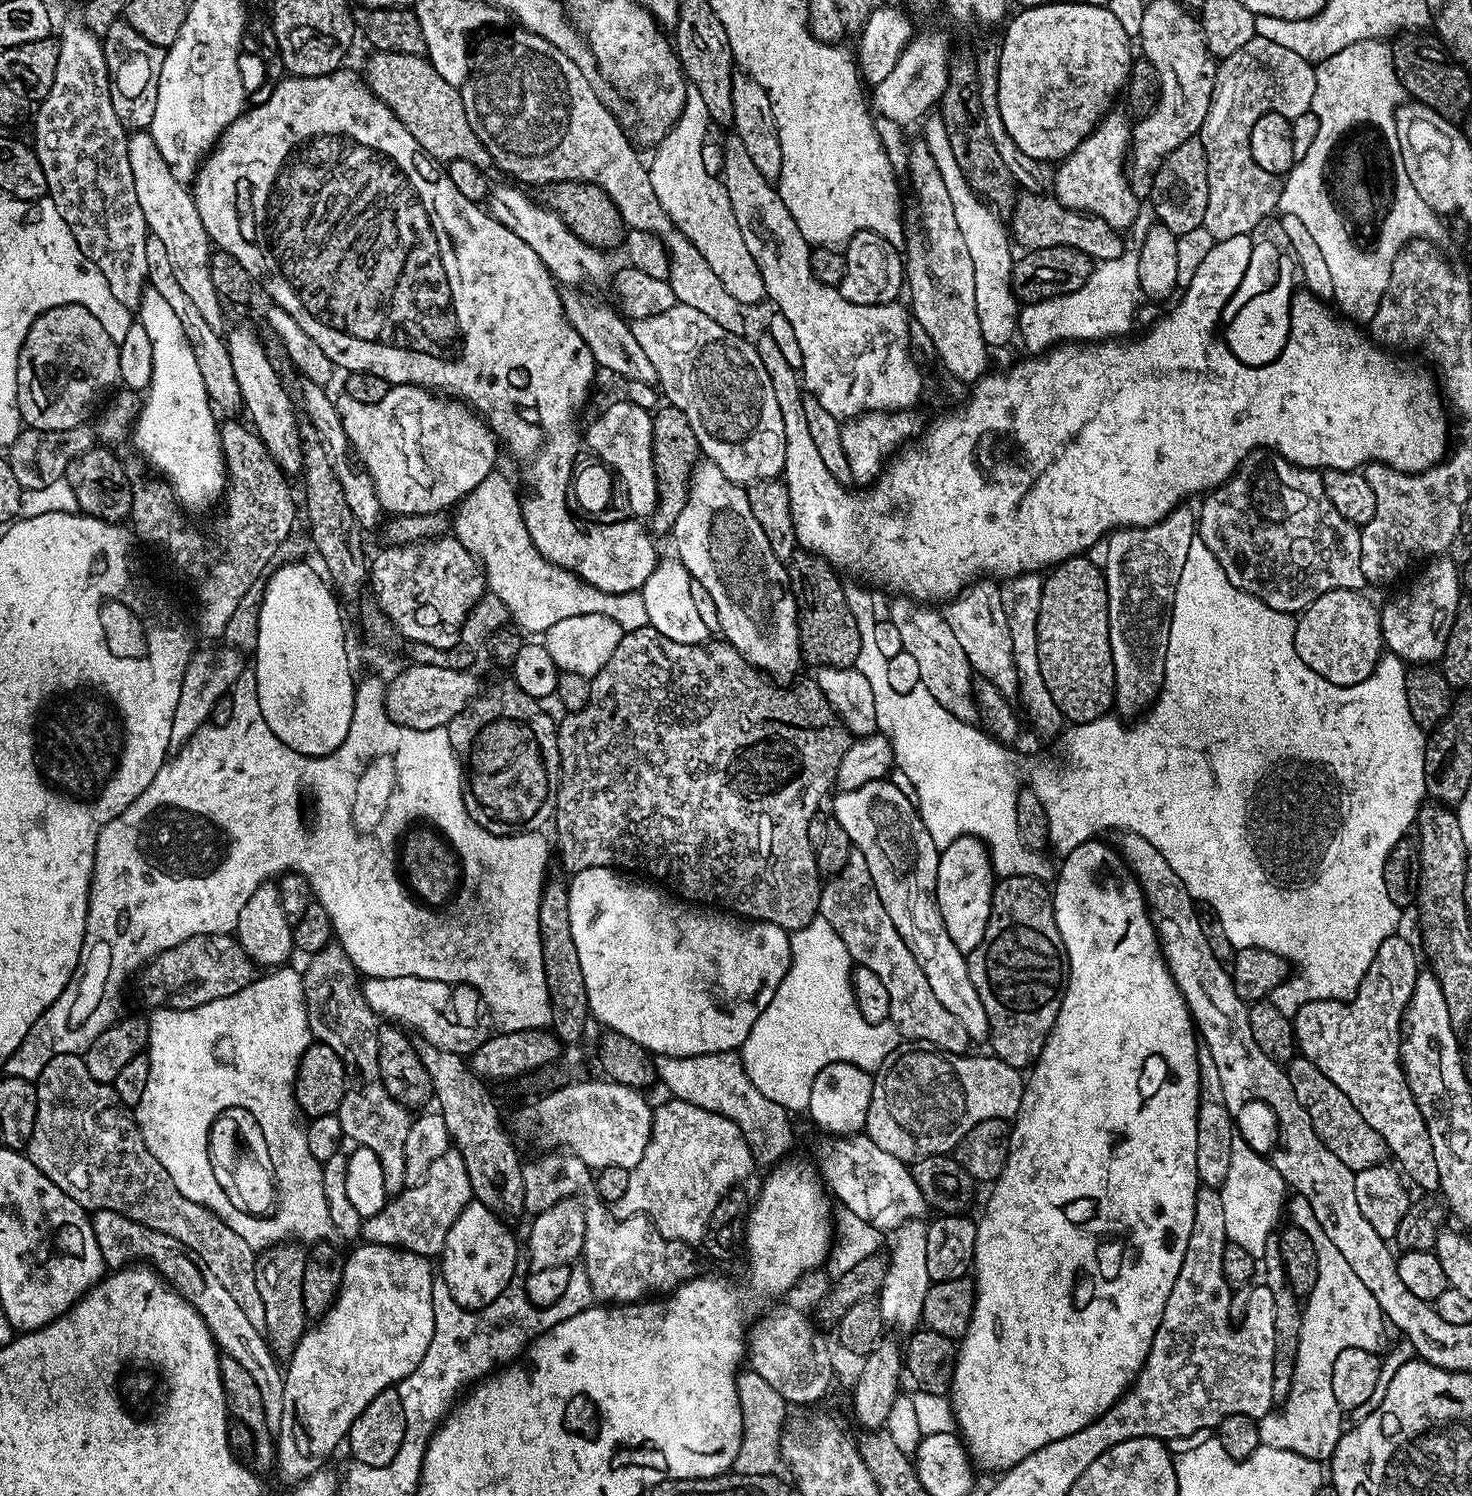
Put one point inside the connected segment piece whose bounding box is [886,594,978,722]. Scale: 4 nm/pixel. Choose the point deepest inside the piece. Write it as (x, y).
(943, 667)

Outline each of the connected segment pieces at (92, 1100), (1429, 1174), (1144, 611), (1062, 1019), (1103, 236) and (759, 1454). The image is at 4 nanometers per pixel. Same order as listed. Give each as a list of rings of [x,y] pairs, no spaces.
[[[80,1054],[75,1056],[55,1056],[50,1062],[46,1062],[42,1074],[34,1083],[36,1085],[38,1106],[34,1118],[34,1134],[30,1138],[26,1149],[28,1160],[34,1162],[34,1166],[38,1170],[42,1170],[42,1174],[46,1174],[46,1178],[50,1178],[50,1182],[54,1182],[54,1186],[58,1186],[58,1190],[62,1190],[70,1198],[74,1198],[74,1202],[78,1202],[85,1210],[114,1210],[134,1222],[146,1225],[150,1230],[158,1230],[162,1234],[170,1234],[170,1238],[178,1238],[178,1242],[182,1242],[182,1246],[190,1249],[206,1265],[210,1270],[210,1274],[214,1274],[214,1278],[218,1278],[218,1282],[222,1282],[222,1286],[226,1286],[226,1290],[232,1295],[234,1302],[238,1302],[238,1306],[242,1306],[242,1314],[246,1314],[246,1318],[250,1318],[250,1322],[254,1322],[256,1328],[263,1330],[266,1326],[266,1306],[262,1306],[262,1294],[258,1294],[258,1286],[256,1285],[257,1253],[250,1246],[246,1246],[246,1242],[242,1242],[242,1238],[238,1238],[238,1234],[234,1234],[234,1230],[230,1230],[230,1226],[226,1226],[226,1222],[219,1220],[209,1208],[202,1206],[198,1202],[190,1202],[190,1198],[183,1196],[178,1190],[178,1186],[174,1186],[174,1182],[170,1178],[170,1174],[166,1174],[162,1162],[154,1159],[150,1154],[150,1150],[144,1145],[140,1127],[136,1125],[135,1115],[124,1107],[124,1103],[118,1098],[115,1087],[90,1078],[90,1070],[86,1070],[86,1062],[83,1055]]]
[[[1393,934],[1378,946],[1378,954],[1374,954],[1374,962],[1370,962],[1370,970],[1366,970],[1351,1000],[1312,1000],[1304,1004],[1296,1011],[1292,1031],[1299,1055],[1330,1078],[1367,1117],[1369,1125],[1379,1129],[1387,1151],[1396,1155],[1399,1171],[1425,1188],[1425,1193],[1432,1194],[1440,1187],[1438,1162],[1434,1162],[1426,1122],[1400,1063],[1404,1010],[1414,994],[1414,982],[1422,964],[1416,961],[1411,942],[1400,935]]]
[[[1188,506],[1173,508],[1169,516],[1163,516],[1156,524],[1145,528],[1118,528],[1106,540],[1108,549],[1104,552],[1104,560],[1102,559],[1102,571],[1108,587],[1110,654],[1116,683],[1114,708],[1124,718],[1139,717],[1141,713],[1151,708],[1156,697],[1160,695],[1160,689],[1164,686],[1170,622],[1172,609],[1176,603],[1174,594],[1178,586],[1178,578],[1182,578],[1184,573],[1186,554],[1192,552],[1192,546],[1198,540],[1197,513],[1193,509],[1191,512],[1184,507]]]
[[[1093,838],[1080,844],[1069,856],[1063,857],[1061,864],[1064,865],[1061,868],[1059,865],[1054,876],[1052,909],[1056,911],[1058,934],[1062,934],[1064,943],[1068,985],[1064,987],[1062,1006],[1042,1046],[1042,1054],[1027,1073],[1024,1097],[1010,1128],[1006,1166],[991,1185],[988,1205],[985,1206],[984,1213],[978,1216],[976,1226],[976,1305],[970,1318],[970,1326],[958,1344],[950,1399],[964,1447],[967,1448],[969,1457],[984,1468],[1007,1470],[1014,1467],[1022,1462],[1022,1458],[1026,1458],[1026,1454],[1034,1454],[1034,1450],[1042,1450],[1042,1446],[1058,1442],[1058,1438],[1066,1438],[1090,1426],[1128,1391],[1140,1372],[1140,1367],[1146,1362],[1148,1351],[1154,1342],[1154,1334],[1166,1310],[1166,1298],[1170,1298],[1170,1290],[1174,1290],[1178,1270],[1182,1270],[1182,1258],[1186,1258],[1190,1217],[1194,1214],[1198,1187],[1198,1033],[1184,995],[1168,973],[1168,964],[1160,950],[1160,939],[1156,936],[1156,927],[1152,925],[1148,905],[1144,903],[1144,892],[1119,851],[1102,841],[1103,839]]]
[[[1024,190],[1021,191],[1021,193],[1021,196],[1019,193],[1019,195],[1015,197],[1014,203],[1011,205],[1010,208],[1010,213],[1012,212],[1012,226],[1010,224],[1010,236],[1017,245],[1018,243],[1021,244],[1021,249],[1031,250],[1034,248],[1049,248],[1050,246],[1058,246],[1059,244],[1061,244],[1062,246],[1070,246],[1071,248],[1077,248],[1078,250],[1082,250],[1082,254],[1086,254],[1087,256],[1092,257],[1093,261],[1096,262],[1118,258],[1125,252],[1126,244],[1123,244],[1123,242],[1120,241],[1121,233],[1117,231],[1117,229],[1111,228],[1111,226],[1106,223],[1106,221],[1104,221],[1102,218],[1098,218],[1097,216],[1091,216],[1091,214],[1088,212],[1075,212],[1075,210],[1073,210],[1072,208],[1065,208],[1064,205],[1059,204],[1056,201],[1055,195],[1052,194],[1047,194],[1048,196],[1036,196],[1040,194],[1037,194],[1035,191],[1032,190]]]
[[[744,1370],[736,1377],[738,1402],[744,1415],[744,1441],[736,1454],[734,1472],[738,1475],[773,1475],[777,1471],[776,1463],[781,1463],[780,1437],[784,1435],[784,1408],[786,1402],[758,1373]]]

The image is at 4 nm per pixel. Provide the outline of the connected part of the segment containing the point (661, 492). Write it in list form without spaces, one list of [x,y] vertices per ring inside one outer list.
[[[669,403],[663,405],[657,412],[651,413],[652,418],[652,461],[654,462],[654,478],[656,479],[656,510],[650,517],[651,531],[657,537],[667,537],[671,533],[674,522],[678,522],[678,514],[682,514],[682,506],[688,497],[688,480],[692,477],[692,467],[701,455],[698,438],[694,438],[694,430],[690,430],[690,422],[686,422],[686,414]]]

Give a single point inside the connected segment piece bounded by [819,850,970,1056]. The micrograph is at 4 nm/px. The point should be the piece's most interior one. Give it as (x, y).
(848, 901)

